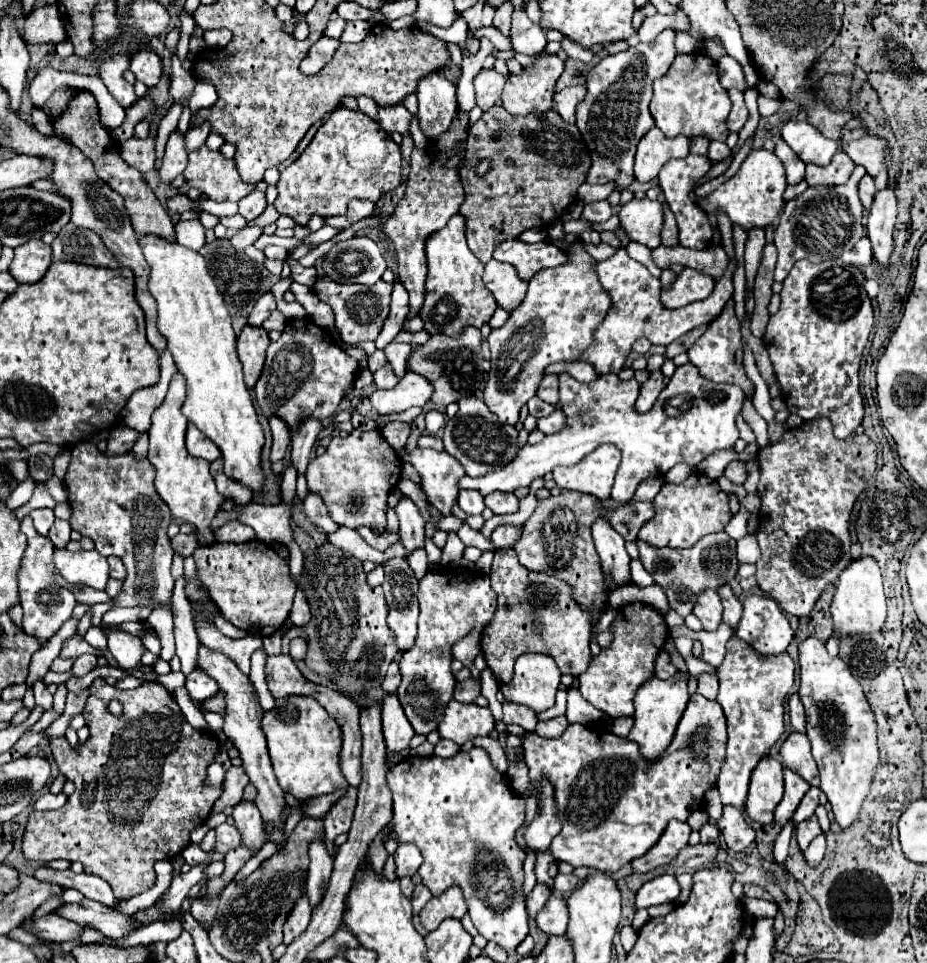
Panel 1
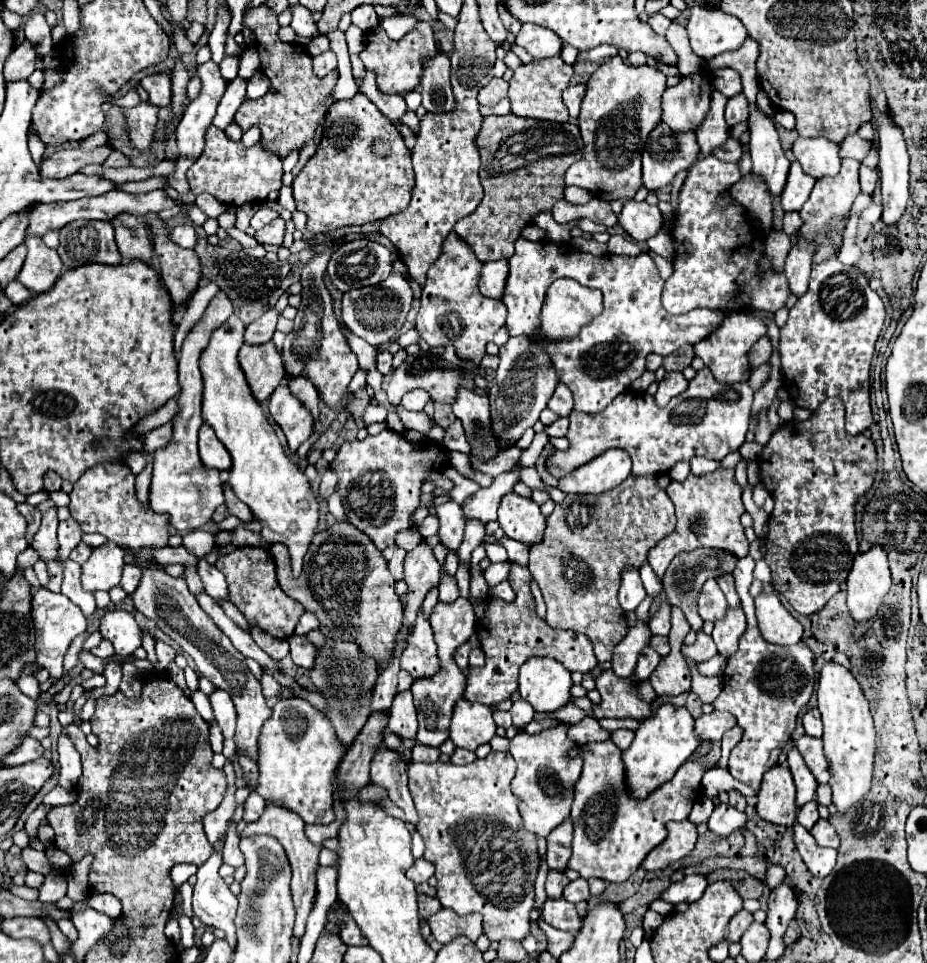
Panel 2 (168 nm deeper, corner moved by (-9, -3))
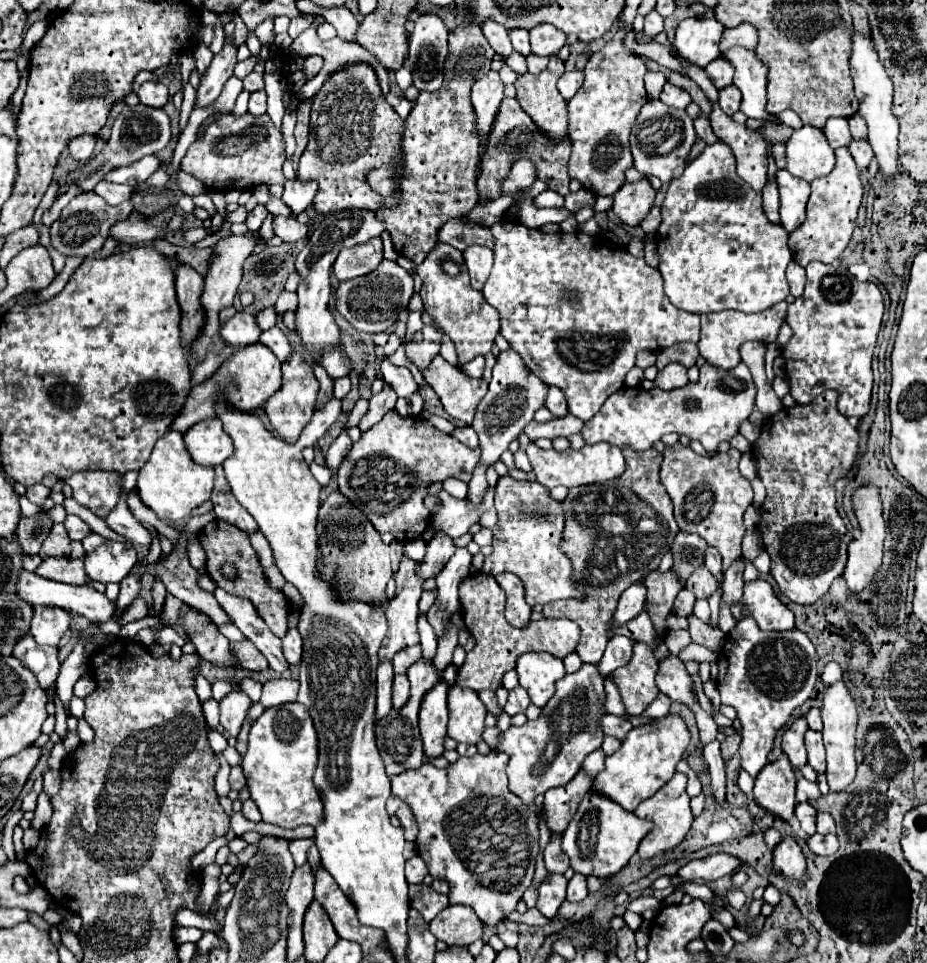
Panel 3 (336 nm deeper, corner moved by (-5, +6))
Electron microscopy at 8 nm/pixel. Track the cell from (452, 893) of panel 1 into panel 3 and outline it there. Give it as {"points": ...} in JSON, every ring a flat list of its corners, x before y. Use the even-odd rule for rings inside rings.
{"points":[[462,904,446,906,446,910,442,910,430,922,430,930,438,940,446,942,448,946,468,946,482,938,482,922,478,922,474,910]]}

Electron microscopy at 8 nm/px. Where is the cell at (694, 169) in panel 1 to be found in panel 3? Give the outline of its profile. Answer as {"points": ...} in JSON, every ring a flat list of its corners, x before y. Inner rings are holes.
{"points":[[724,142,706,146,704,152,684,168,682,176,670,182,662,204,658,234,658,270,664,278,664,292,680,310,706,314,732,308,752,314,766,310,788,296,788,280,784,276,788,262,792,260,788,232,778,224,768,222,762,210,762,194,754,192,736,176,736,158]]}

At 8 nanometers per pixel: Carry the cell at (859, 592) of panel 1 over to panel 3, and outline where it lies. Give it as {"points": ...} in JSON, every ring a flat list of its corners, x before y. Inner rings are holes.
{"points":[[860,486,854,494,854,510,856,510,856,518,860,522,862,536,848,544,848,562,846,562,846,570,844,570,844,580,852,592,862,592,866,586,872,584,872,578,882,564,886,524,882,520,882,502,878,496,878,488,876,486]]}

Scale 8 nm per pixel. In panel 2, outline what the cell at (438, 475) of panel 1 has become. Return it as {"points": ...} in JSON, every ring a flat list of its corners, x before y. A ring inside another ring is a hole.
{"points":[[448,501,444,505,436,507,440,529,438,539,448,551,456,551,464,537,464,519,462,519,462,507,454,501]]}

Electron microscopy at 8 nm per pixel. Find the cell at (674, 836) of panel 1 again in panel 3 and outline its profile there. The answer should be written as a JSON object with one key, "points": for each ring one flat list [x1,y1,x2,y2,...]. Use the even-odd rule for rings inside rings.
{"points":[[676,772,668,784,664,784,652,798,646,798,634,812,648,814,648,818,654,822,654,828,640,842,640,848,638,848,638,856,642,860,650,860,656,854,664,854,666,850,676,848,686,838,686,834,694,822,694,816,690,812,690,796,686,794,686,774]]}

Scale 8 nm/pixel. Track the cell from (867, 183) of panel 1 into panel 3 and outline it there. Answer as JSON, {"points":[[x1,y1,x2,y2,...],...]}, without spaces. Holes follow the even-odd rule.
{"points":[[852,140,850,146,848,146,850,154,854,156,856,164,858,164,858,170,866,170,874,158,874,152,870,148,868,142,858,142,858,140]]}

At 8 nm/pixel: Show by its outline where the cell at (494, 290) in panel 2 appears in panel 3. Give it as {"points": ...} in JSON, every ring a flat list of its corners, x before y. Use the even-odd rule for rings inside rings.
{"points":[[470,246,464,250,464,260,470,272,470,284,474,286,474,290,482,290,482,284,490,276,494,264,494,252,486,246]]}

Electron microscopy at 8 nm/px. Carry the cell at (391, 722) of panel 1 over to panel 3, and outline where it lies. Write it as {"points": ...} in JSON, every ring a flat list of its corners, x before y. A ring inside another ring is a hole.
{"points":[[394,676,392,684,392,704,394,710,400,710,410,700,410,682,406,676]]}

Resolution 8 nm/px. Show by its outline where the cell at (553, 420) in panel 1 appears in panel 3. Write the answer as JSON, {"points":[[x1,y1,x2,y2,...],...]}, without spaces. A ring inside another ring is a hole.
{"points":[[566,414,562,418,554,418,554,420,544,422,544,424,530,422,524,430,530,436,530,440,536,440,536,438,556,438,556,436,570,436,570,434,580,432,582,424,584,424,582,420,574,418,572,414]]}

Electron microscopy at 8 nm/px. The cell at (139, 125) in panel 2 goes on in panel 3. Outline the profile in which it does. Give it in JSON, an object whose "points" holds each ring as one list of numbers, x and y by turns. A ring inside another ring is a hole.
{"points":[[136,104,136,106,124,106,122,112,118,114,114,126,112,126,112,136,106,142,104,152,100,152,98,156,94,156,88,164,84,164,82,168,74,170,68,174,68,182,76,180,80,182,80,186,84,190,94,190,94,186,102,180,102,176,118,166,128,166,148,154,154,154,158,150,162,150,168,140,170,140,170,118,166,116,166,112,162,108,150,108,144,104]]}

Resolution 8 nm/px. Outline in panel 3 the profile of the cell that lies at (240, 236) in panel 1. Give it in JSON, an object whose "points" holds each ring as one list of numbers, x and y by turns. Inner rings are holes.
{"points":[[274,216,272,220,272,226,274,226,274,234,278,238,282,238,284,242,298,242,302,238,306,238,308,234,308,226,306,224,298,224,294,220,294,216]]}

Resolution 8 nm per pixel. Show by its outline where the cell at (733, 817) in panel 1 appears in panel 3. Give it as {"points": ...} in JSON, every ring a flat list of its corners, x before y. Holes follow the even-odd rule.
{"points":[[734,734,734,736,726,736,724,740,722,740,722,744,720,744,720,750,722,750,722,758,724,758,724,762,728,762,728,760,732,760,734,756,736,756,736,752,738,752,738,746,740,746,740,734]]}

